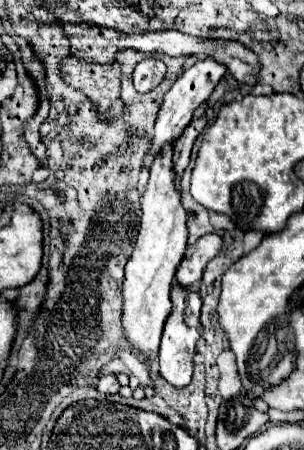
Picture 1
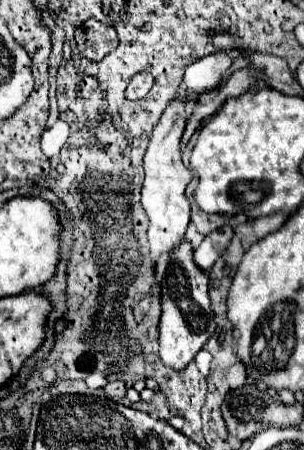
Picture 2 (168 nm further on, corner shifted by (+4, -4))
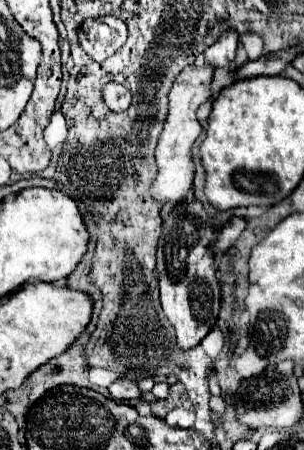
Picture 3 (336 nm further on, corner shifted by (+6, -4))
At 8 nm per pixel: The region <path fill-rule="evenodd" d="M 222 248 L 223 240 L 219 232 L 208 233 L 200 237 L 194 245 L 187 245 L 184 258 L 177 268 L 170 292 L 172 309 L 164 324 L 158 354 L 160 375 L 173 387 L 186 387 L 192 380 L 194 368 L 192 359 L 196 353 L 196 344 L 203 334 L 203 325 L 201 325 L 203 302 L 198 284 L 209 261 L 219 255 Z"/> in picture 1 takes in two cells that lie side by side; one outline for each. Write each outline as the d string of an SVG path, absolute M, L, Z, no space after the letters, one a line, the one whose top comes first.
M219 232L208 233L194 245L187 245L184 258L175 274L175 281L186 289L198 285L209 261L219 255L222 248L223 240Z
M173 280L170 300L172 309L165 321L159 345L159 372L162 378L171 383L173 387L181 388L189 385L192 380L194 368L192 359L196 353L196 344L201 340L203 334L203 325L201 325L203 302L198 285L186 289L175 280Z

